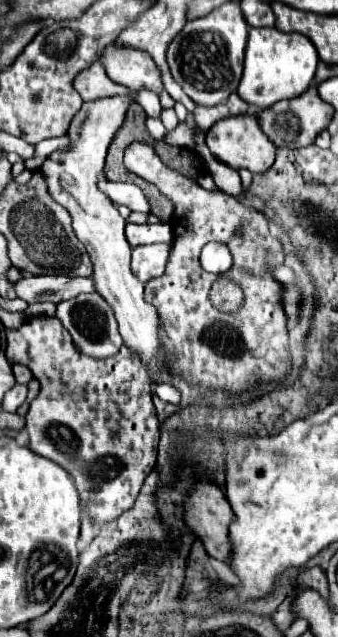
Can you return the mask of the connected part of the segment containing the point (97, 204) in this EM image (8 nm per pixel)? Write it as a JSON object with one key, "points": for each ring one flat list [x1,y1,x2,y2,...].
{"points":[[111,96,85,102,67,130,67,136,71,138,71,148,53,152,45,160,45,168,41,166,39,170,47,180,49,194,53,196,53,200,65,206,73,218,73,230,77,238,85,244,95,266,95,288,115,310,115,318,119,322,119,332,123,336,125,346,139,356,149,376,173,376,171,364,177,358,173,354,167,354,165,344,161,342,163,328,157,316,157,308,145,300,145,284,139,282,129,268,131,246,125,240,123,232,125,218,119,214,113,202,97,188,97,180,99,174,103,174,109,144,123,126,125,114,133,102,135,96]]}

